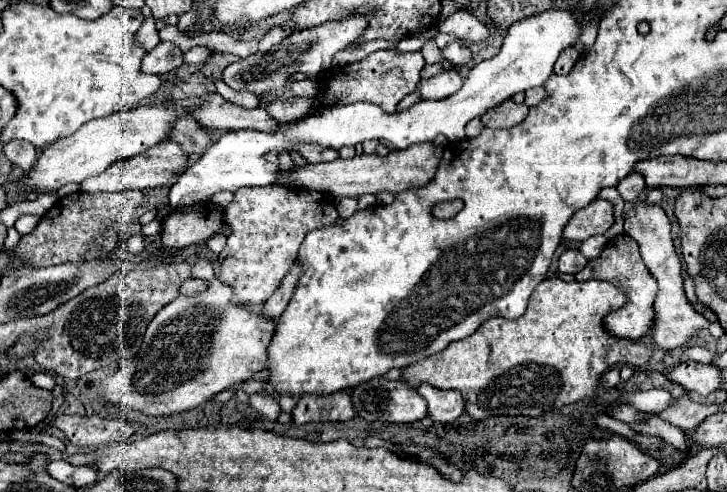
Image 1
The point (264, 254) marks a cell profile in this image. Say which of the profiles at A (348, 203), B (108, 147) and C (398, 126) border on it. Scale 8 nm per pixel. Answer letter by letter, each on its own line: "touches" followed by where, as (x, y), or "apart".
A: touches (336, 209)
B: apart
C: touches (254, 185)

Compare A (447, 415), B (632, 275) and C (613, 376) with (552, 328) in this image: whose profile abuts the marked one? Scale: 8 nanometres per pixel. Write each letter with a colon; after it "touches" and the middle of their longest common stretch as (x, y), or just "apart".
A: touches (446, 389)
B: touches (614, 310)
C: touches (606, 370)

